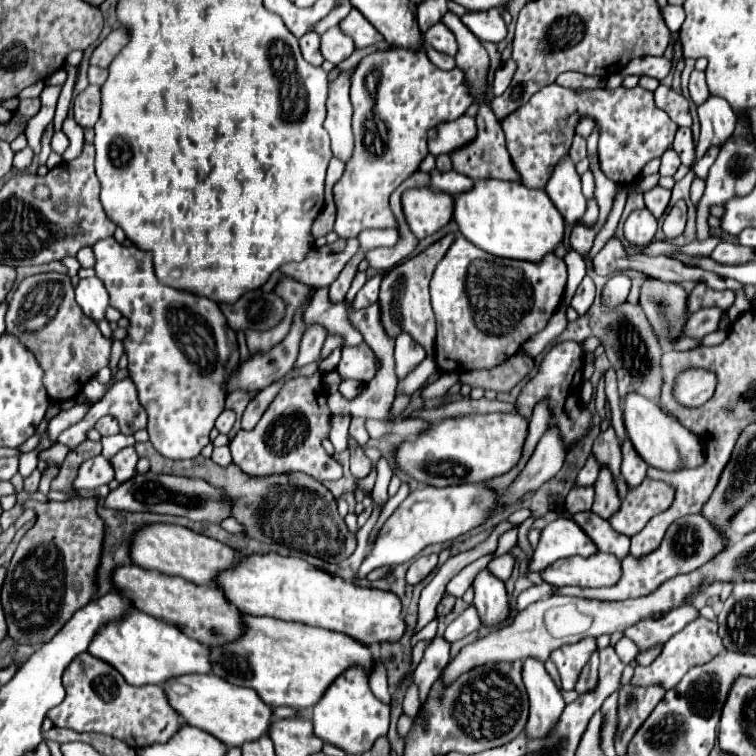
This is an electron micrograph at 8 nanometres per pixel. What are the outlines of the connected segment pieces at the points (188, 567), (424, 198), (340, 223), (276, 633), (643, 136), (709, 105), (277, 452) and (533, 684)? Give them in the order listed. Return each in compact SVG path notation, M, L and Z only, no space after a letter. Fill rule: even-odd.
M157 523L143 527L137 533L137 537L133 537L131 559L135 561L135 565L143 569L159 571L163 575L177 575L195 585L207 585L219 589L219 575L237 565L239 553L233 547L215 541L211 537L199 535L187 527Z
M429 187L405 191L401 203L405 221L417 239L435 233L453 215L453 197Z
M393 47L389 51L375 51L365 55L355 67L351 77L351 103L353 103L353 133L355 153L345 167L343 177L333 187L337 203L337 221L333 231L343 237L357 237L367 227L395 227L395 217L389 209L389 195L405 181L427 155L427 131L443 121L461 117L473 103L467 91L463 71L437 69L425 51L409 51ZM375 115L383 121L387 135L383 153L371 153L363 143L365 119Z
M245 617L245 633L235 643L211 649L213 673L233 685L251 687L259 697L273 707L287 705L293 709L307 709L317 705L325 689L351 667L363 667L369 675L377 663L375 655L361 641L295 621L281 621L275 617Z
M557 83L547 85L539 89L529 99L529 103L525 103L521 109L517 109L515 113L511 113L509 117L501 121L501 127L507 137L507 151L511 155L511 161L517 173L521 175L523 185L533 187L533 189L545 189L557 161L569 155L573 137L575 137L575 127L583 117L591 117L599 125L599 131L601 131L599 133L599 165L601 165L601 171L619 185L633 183L651 159L661 157L673 143L673 137L677 131L677 125L671 121L671 117L655 105L653 91L643 89L639 85L633 89L627 89L623 85L617 89L567 89Z
M713 95L699 105L697 113L701 121L701 137L695 155L699 155L701 159L711 145L723 145L731 137L737 117L731 105L723 97L713 97Z
M321 371L311 377L289 379L279 395L273 399L261 421L251 429L239 429L231 439L233 461L249 475L271 475L287 471L303 471L319 481L335 479L335 459L327 457L323 439L331 433L331 411L327 407L327 393ZM297 421L297 423L293 423Z
M527 659L523 663L523 683L529 695L529 721L525 735L529 739L541 739L553 733L565 701L553 683L551 675L545 671L545 665L537 659Z

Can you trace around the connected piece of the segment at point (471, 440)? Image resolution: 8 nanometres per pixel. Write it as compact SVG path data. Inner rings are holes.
M489 413L489 415L461 415L443 419L415 441L405 441L397 449L399 471L411 479L435 487L485 483L497 475L509 473L523 457L529 421L519 413Z

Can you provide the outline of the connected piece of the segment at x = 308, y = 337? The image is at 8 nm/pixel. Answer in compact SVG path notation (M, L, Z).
M311 327L309 331L305 331L305 335L301 339L301 347L299 347L299 357L295 361L293 371L297 371L303 365L319 359L321 349L323 349L323 343L325 343L325 337L327 335L325 335L325 331L321 327Z

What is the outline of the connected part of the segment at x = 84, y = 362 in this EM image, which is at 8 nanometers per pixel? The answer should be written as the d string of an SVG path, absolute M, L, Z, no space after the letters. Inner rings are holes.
M41 273L23 279L9 301L5 323L7 331L19 337L45 369L43 381L53 401L75 397L101 367L109 365L111 339L103 337L97 323L81 313L67 273Z

